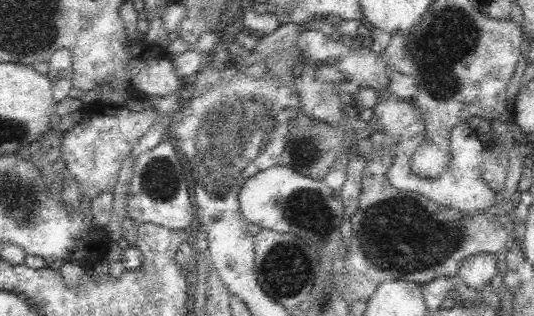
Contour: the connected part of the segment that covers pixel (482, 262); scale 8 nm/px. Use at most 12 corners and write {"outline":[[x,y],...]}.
{"outline":[[493,253],[462,260],[456,275],[462,287],[479,290],[498,274]]}

